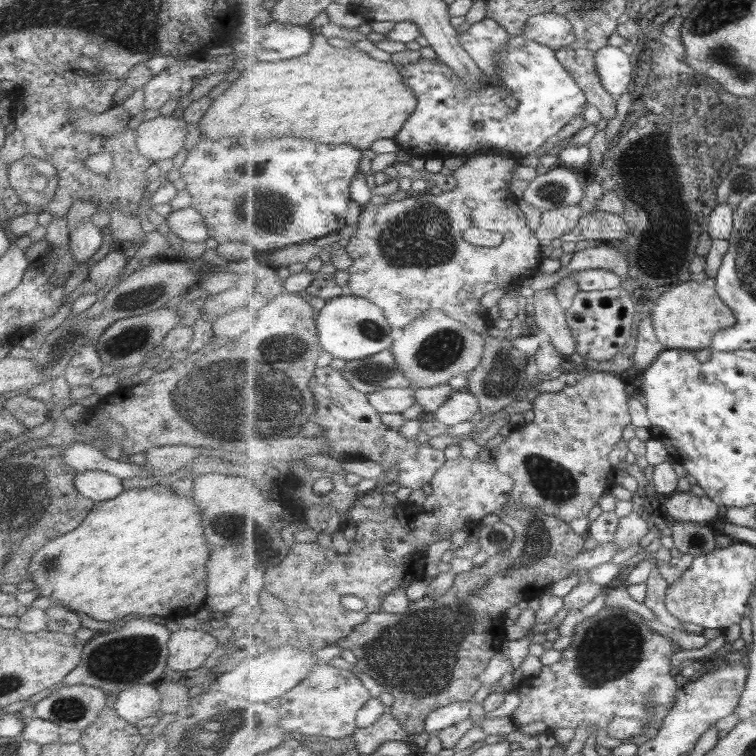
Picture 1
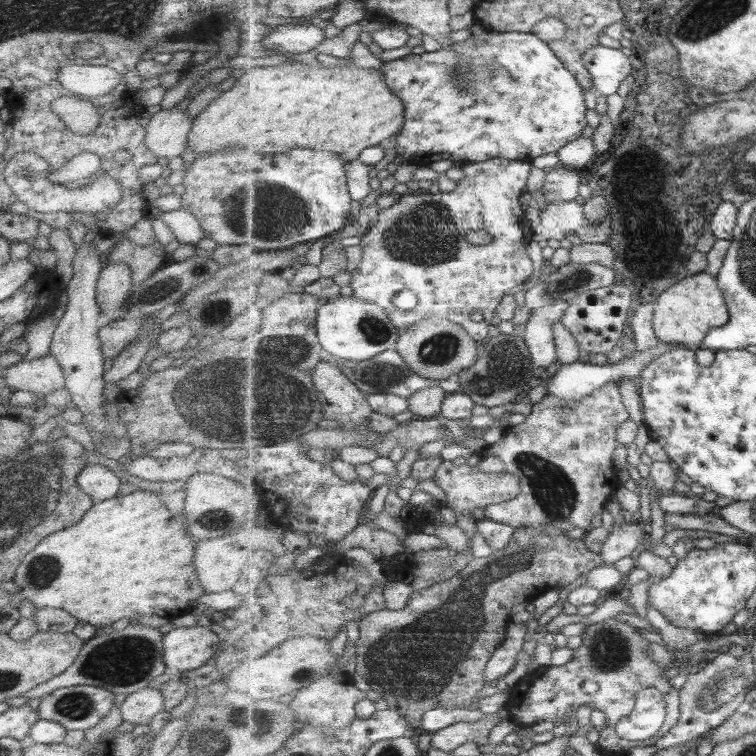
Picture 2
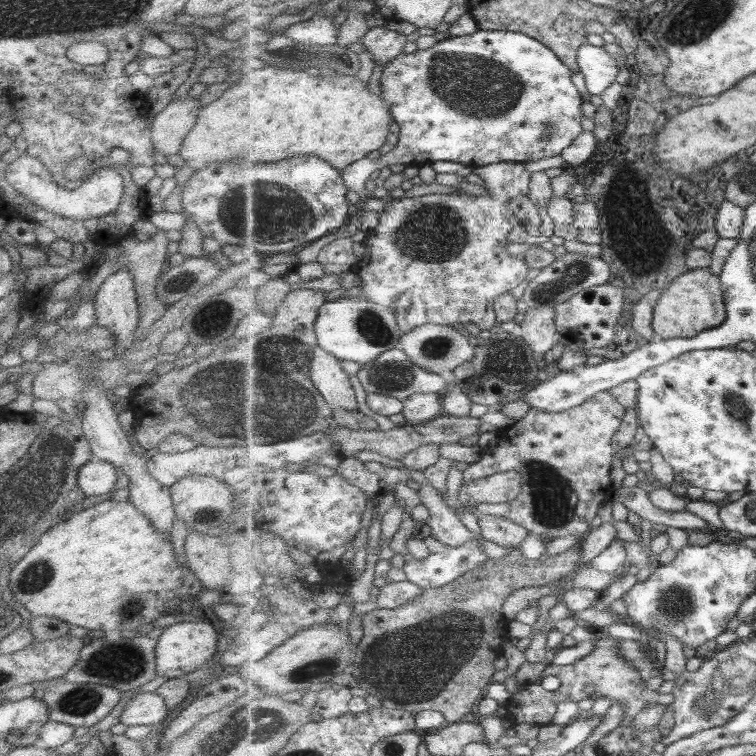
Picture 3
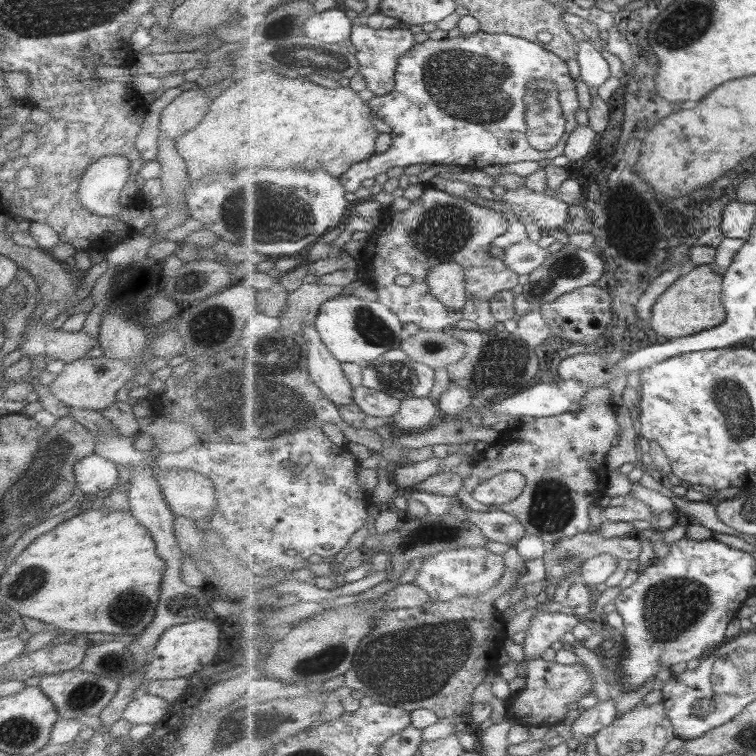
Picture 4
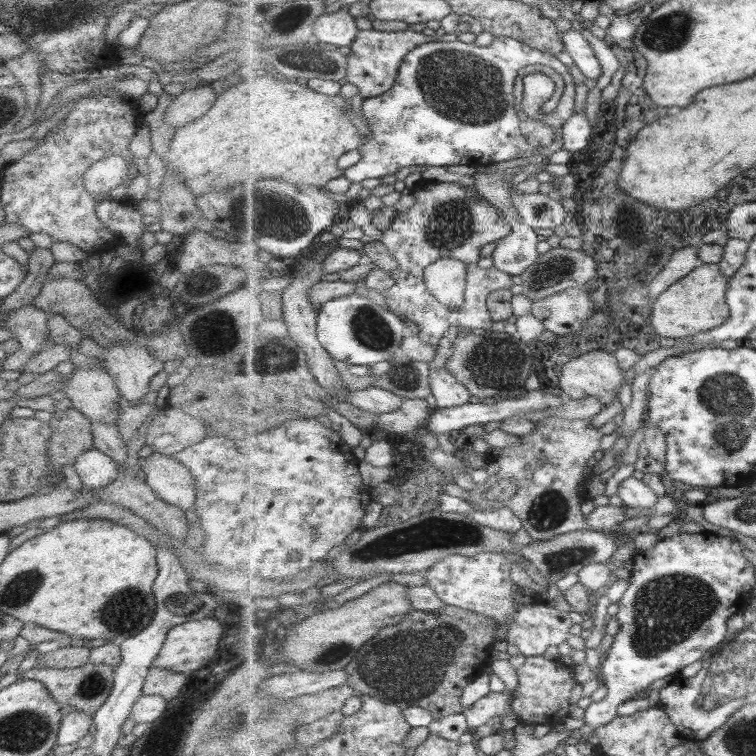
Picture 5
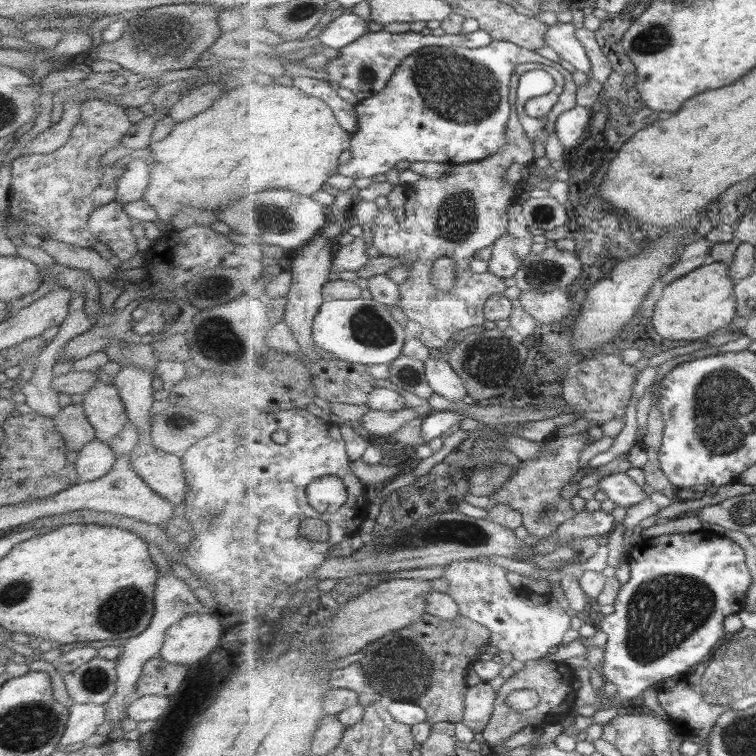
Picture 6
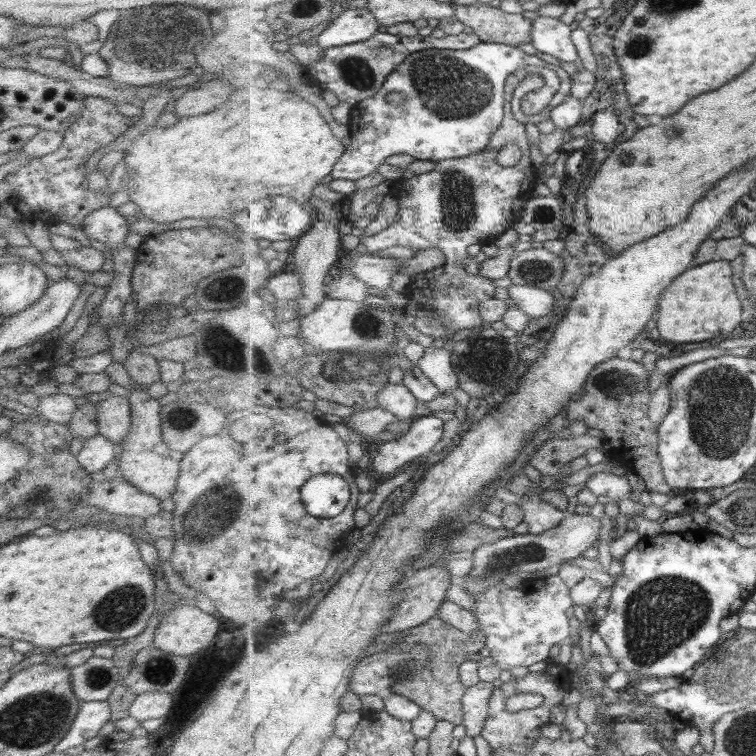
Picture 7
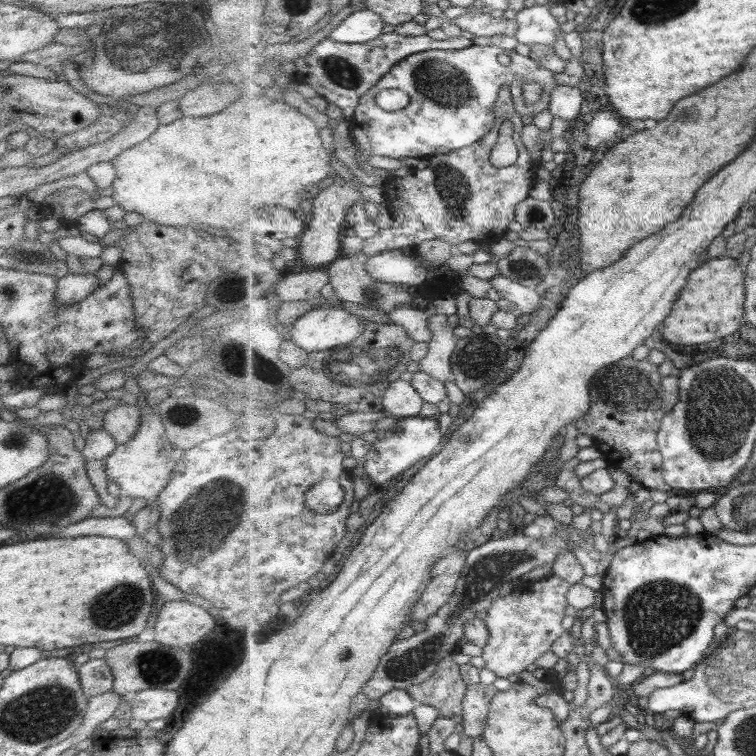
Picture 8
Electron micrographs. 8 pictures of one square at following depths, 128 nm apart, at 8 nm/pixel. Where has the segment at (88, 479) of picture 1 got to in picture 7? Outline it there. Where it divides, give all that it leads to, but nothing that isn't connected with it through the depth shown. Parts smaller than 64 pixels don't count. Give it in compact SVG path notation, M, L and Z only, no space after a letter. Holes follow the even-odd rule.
M99 433L84 439L82 443L80 451L76 454L77 462L88 475L97 477L100 471L116 458L115 444Z

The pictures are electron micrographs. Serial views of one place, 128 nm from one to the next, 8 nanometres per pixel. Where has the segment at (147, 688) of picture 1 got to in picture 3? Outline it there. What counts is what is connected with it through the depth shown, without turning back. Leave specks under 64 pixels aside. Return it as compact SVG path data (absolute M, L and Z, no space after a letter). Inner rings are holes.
M139 692L131 697L118 718L125 726L153 726L164 722L171 713L161 696L154 692Z

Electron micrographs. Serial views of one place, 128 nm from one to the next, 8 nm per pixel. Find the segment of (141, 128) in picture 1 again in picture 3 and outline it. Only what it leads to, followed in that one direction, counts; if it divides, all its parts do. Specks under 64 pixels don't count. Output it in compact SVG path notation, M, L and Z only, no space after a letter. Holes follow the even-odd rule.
M185 96L172 100L151 118L151 144L164 157L180 153L181 142L195 125L199 109L197 100Z

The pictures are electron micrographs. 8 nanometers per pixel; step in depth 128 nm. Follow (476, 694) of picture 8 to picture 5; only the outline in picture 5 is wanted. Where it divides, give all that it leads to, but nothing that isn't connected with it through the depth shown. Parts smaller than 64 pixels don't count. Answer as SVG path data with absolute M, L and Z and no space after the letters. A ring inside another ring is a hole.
M507 690L501 693L489 691L487 695L465 709L464 715L471 731L491 723L491 718L495 716L501 717L501 729L505 731L512 730L519 722L511 707L511 692Z

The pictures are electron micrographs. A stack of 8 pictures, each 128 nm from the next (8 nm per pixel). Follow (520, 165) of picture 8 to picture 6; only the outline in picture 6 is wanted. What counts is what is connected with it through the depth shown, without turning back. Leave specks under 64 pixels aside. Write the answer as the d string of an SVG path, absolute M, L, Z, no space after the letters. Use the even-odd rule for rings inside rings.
M528 63L517 66L509 84L511 116L505 128L505 146L485 161L456 165L451 167L451 173L442 178L421 177L415 183L407 185L404 221L373 230L371 244L381 255L393 256L405 262L410 272L408 278L400 284L399 307L408 319L420 324L422 332L419 338L429 348L445 347L453 332L485 324L485 320L488 320L485 313L487 300L494 294L507 290L503 277L488 270L485 273L473 272L471 260L477 258L478 250L494 246L496 240L508 233L510 220L507 207L517 205L517 189L521 184L509 184L504 178L507 170L514 163L528 164L528 167L532 167L532 141L521 124L516 107L521 76L537 68L552 74L556 86L550 94L529 100L525 110L533 118L547 116L565 90L565 78L553 65ZM441 257L449 257L455 261L455 284L450 291L443 291L433 284L433 267L437 258Z

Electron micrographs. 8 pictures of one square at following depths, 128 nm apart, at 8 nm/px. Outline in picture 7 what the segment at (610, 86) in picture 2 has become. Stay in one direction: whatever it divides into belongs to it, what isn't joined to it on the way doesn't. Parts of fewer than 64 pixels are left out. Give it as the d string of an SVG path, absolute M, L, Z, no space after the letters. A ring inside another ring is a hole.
M538 17L532 20L533 47L555 57L559 61L573 63L579 61L577 48L571 40L571 26L561 22L558 18Z

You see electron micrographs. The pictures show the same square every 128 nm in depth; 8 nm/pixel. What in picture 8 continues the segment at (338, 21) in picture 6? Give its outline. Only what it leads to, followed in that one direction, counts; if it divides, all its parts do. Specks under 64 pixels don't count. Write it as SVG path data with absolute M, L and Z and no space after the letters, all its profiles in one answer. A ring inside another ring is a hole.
M361 10L350 14L329 38L347 45L367 44L383 35L384 19L371 10Z

